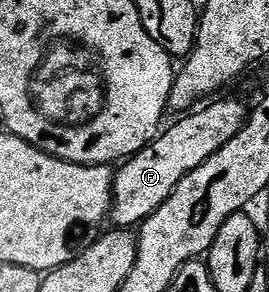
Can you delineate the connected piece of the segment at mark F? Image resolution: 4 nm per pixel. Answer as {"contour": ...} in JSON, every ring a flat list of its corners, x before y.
{"contour":[[217,100,210,102,215,104,202,106,207,108,199,107,183,115,179,124,172,125,170,129,167,127,144,150,131,156,115,171,112,220,117,227,130,230,141,225,143,220,160,210,162,203,187,174,196,170,196,166,208,162,216,150,228,146,228,142,240,134,248,119,248,108,238,100]]}

